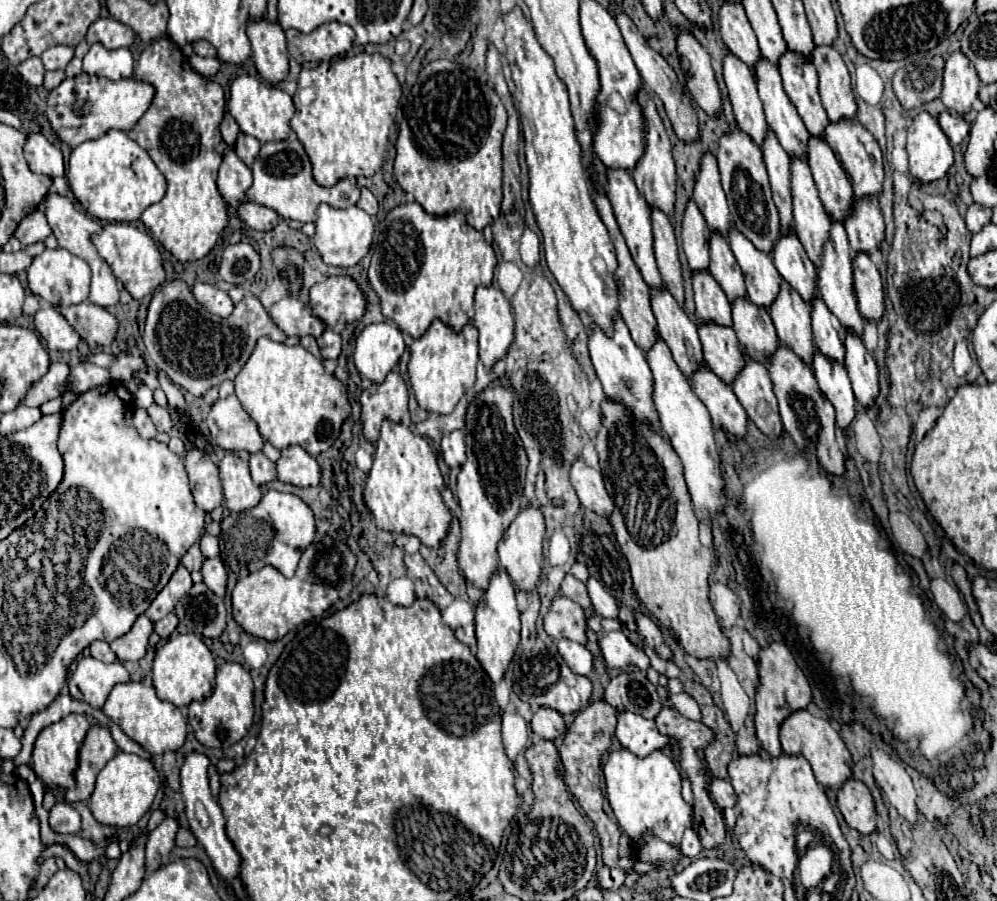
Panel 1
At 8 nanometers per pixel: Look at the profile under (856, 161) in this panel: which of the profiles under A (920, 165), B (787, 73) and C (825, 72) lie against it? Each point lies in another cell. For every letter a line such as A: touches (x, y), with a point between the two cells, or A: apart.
A: apart
B: touches (825, 129)
C: touches (842, 119)

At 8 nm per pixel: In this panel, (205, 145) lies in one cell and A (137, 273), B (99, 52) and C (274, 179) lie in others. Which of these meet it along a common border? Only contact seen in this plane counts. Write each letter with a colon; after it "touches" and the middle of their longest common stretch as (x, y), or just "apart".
A: touches (150, 234)
B: touches (133, 66)
C: apart

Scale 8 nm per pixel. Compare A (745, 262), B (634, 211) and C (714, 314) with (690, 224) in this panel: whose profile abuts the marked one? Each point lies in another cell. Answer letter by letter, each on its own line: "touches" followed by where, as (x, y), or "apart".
A: apart
B: apart
C: touches (700, 272)

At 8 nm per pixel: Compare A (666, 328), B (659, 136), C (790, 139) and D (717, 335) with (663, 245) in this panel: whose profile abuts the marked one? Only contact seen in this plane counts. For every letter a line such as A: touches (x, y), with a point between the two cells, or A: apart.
A: touches (674, 298)
B: touches (661, 211)
C: apart
D: apart

